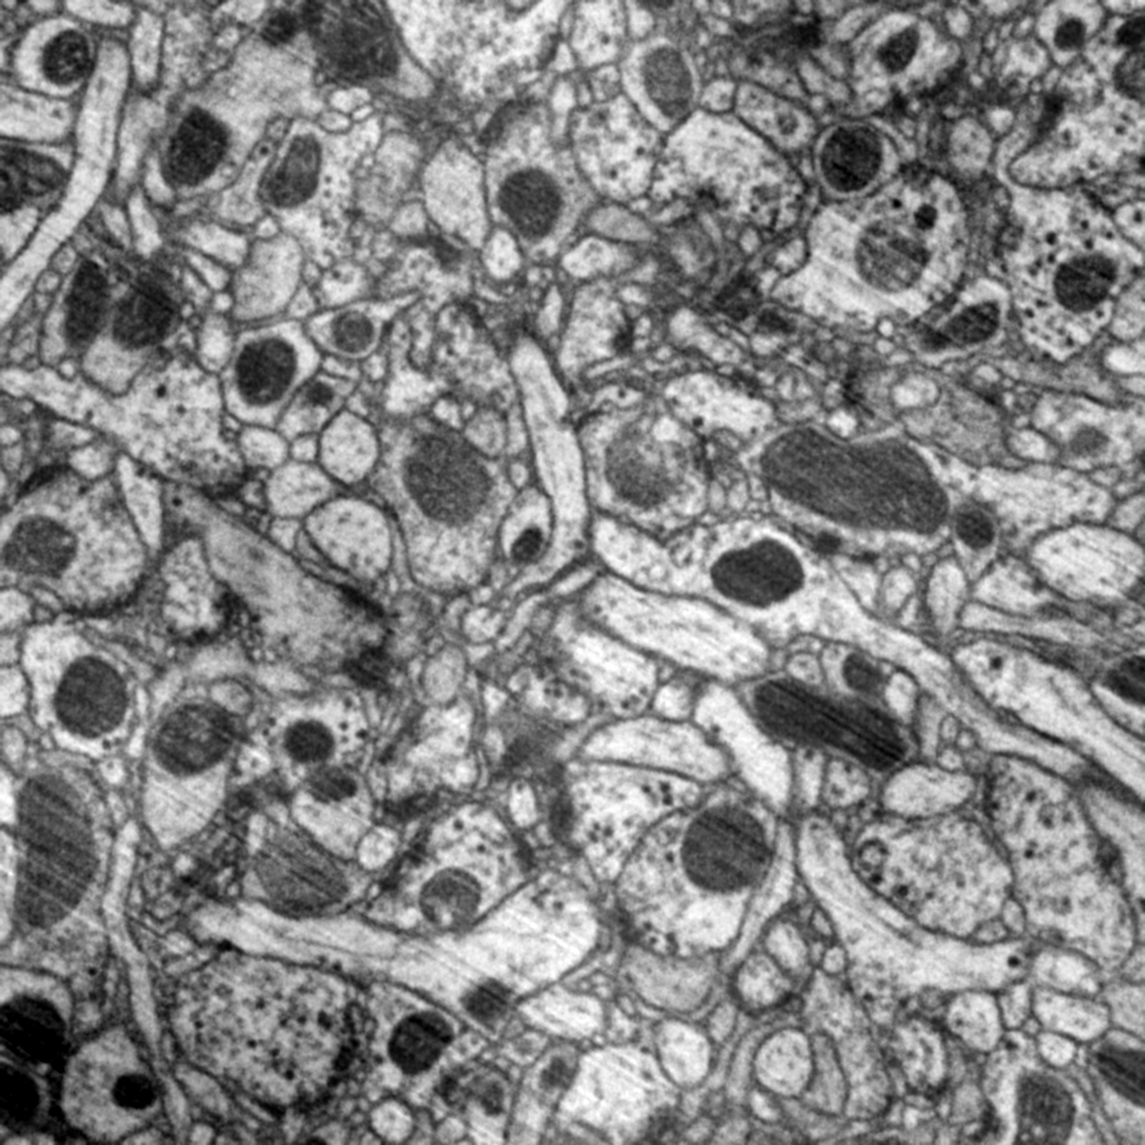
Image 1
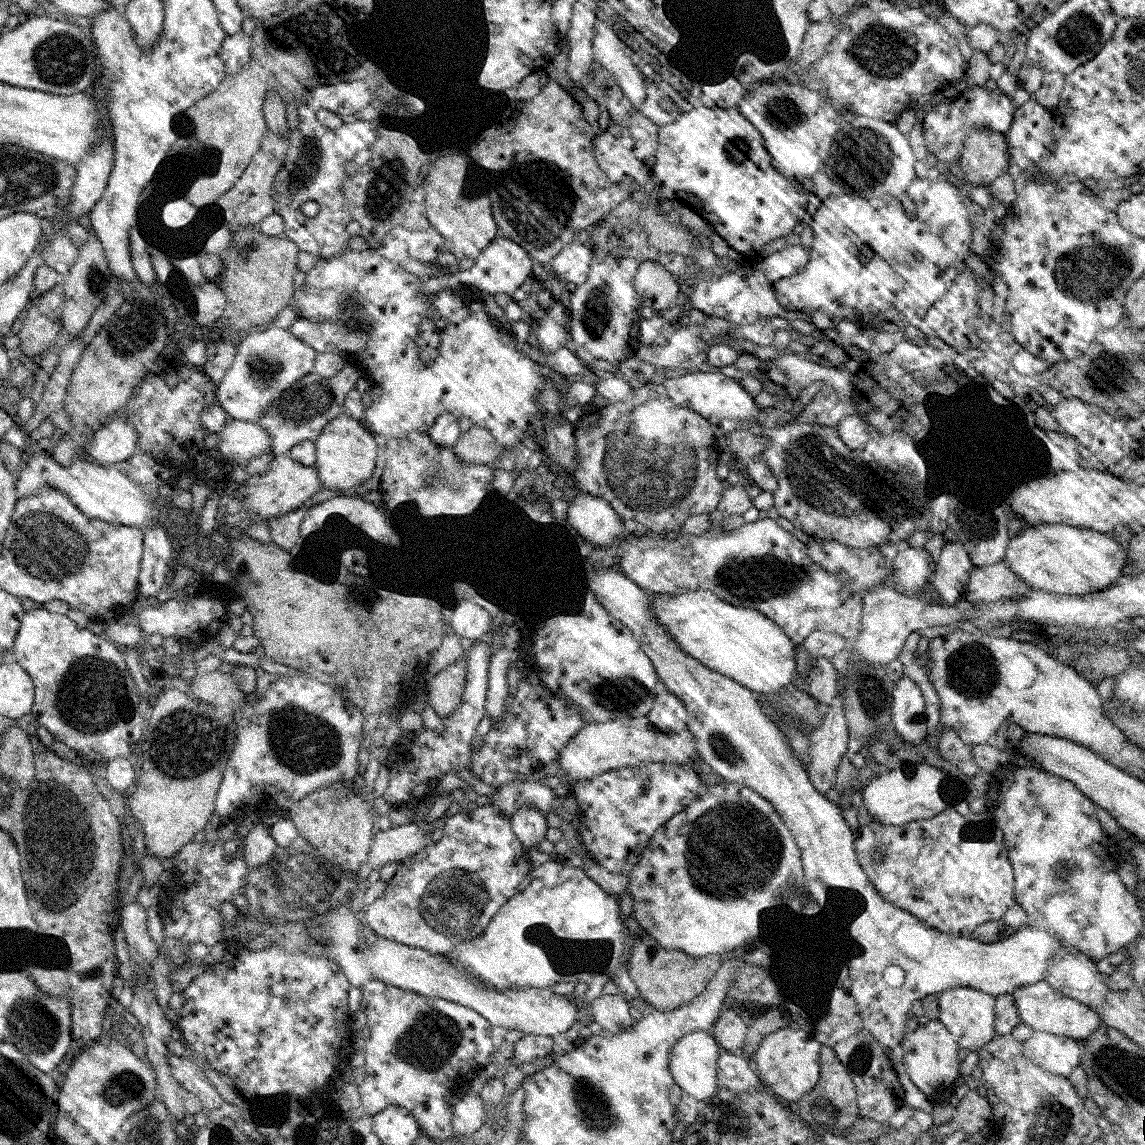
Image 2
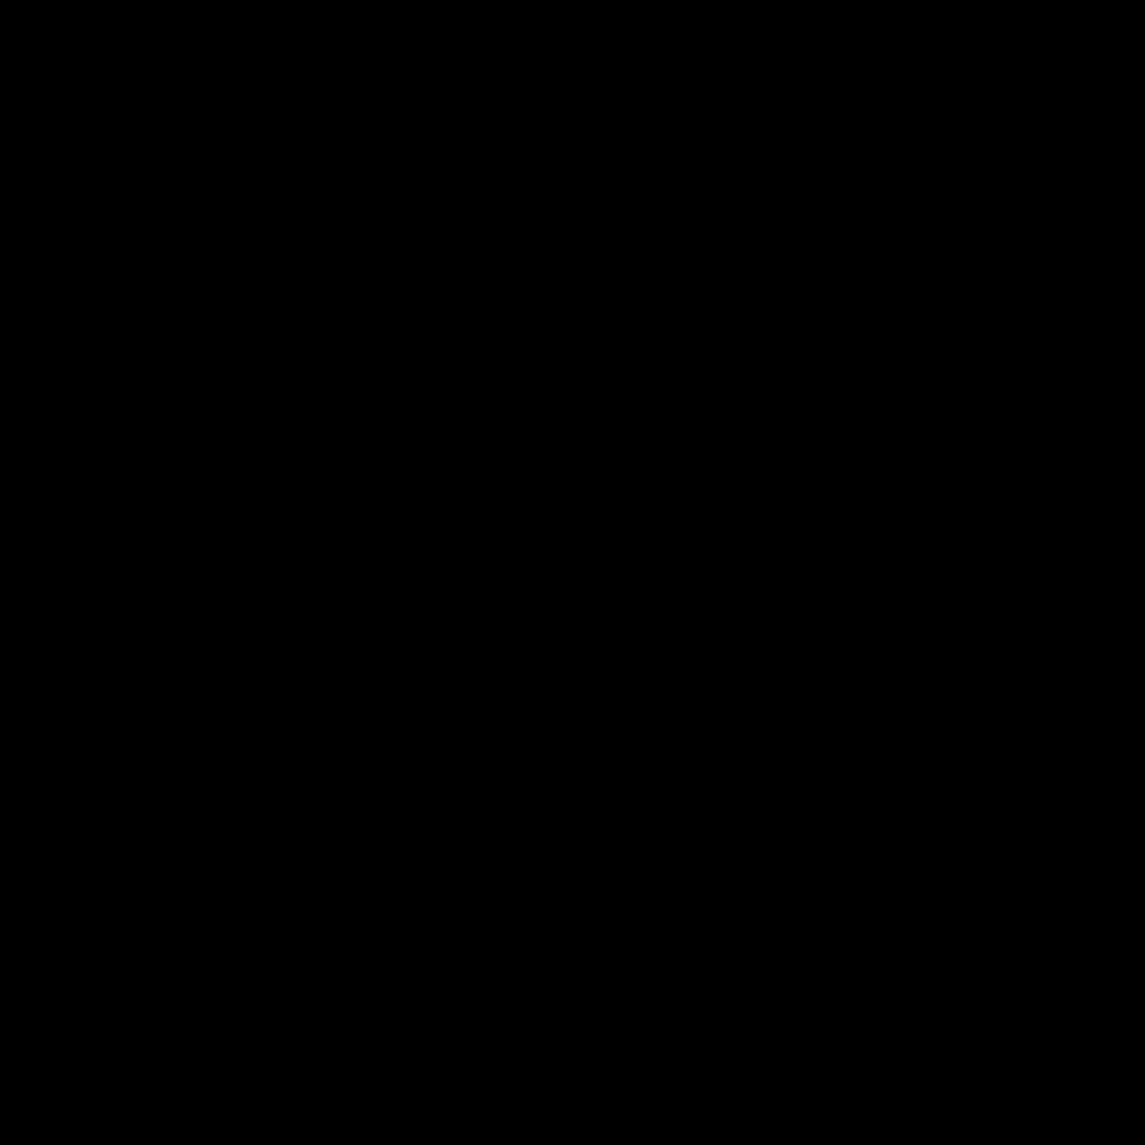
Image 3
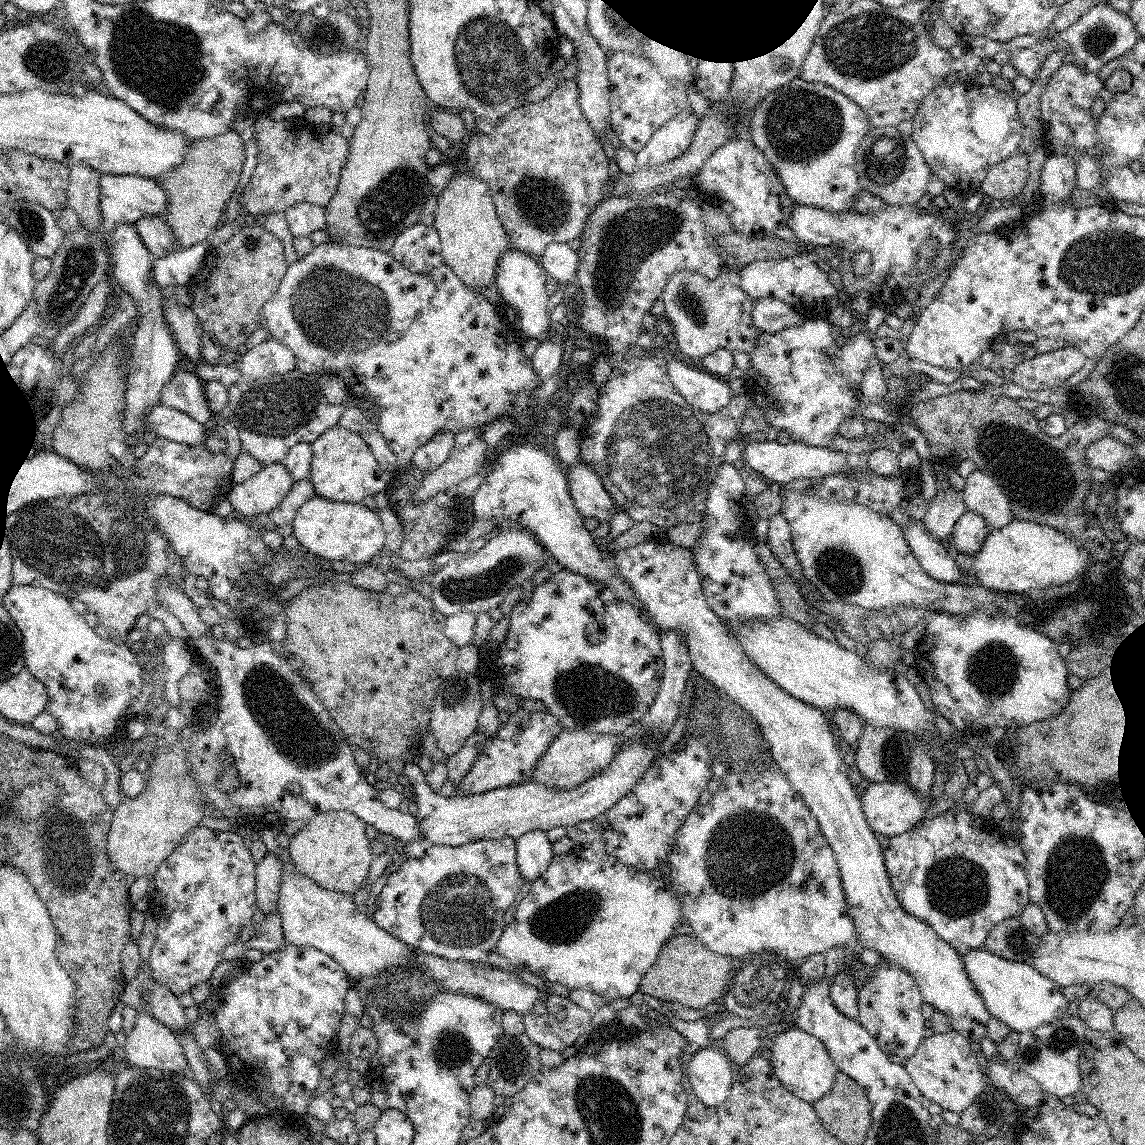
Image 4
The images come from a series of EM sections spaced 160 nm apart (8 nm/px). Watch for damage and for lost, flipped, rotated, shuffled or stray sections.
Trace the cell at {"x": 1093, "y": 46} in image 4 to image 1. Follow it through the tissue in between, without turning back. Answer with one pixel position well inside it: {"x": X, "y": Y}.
{"x": 1065, "y": 22}

